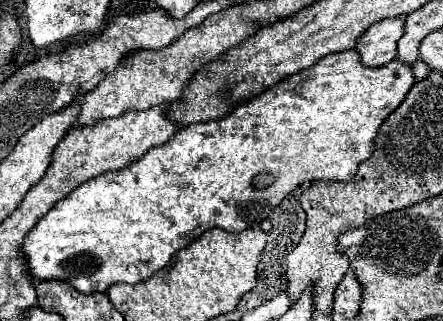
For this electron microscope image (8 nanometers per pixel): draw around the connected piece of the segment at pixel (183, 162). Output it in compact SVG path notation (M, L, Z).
M353 49L327 55L324 59L318 61L316 65L312 65L310 69L302 69L300 73L294 73L292 77L286 77L284 81L280 81L280 85L274 85L272 89L268 89L268 91L264 91L264 93L260 93L260 95L256 95L256 97L252 97L248 101L242 101L240 105L236 105L222 119L216 119L216 121L210 121L210 123L200 123L200 125L188 125L188 127L176 131L176 135L172 135L170 141L166 141L164 145L152 147L140 161L132 163L130 167L126 167L126 169L122 169L118 173L104 173L104 175L80 185L64 201L58 201L54 205L54 209L48 211L48 215L42 217L38 221L38 225L26 235L24 251L26 251L30 273L32 273L32 277L36 281L44 281L44 279L68 281L80 293L108 291L114 283L140 283L140 281L144 281L148 277L152 277L164 265L168 265L168 261L172 259L172 255L176 251L184 249L190 241L194 241L196 237L200 237L208 229L220 227L220 229L230 231L230 233L240 233L244 229L256 227L256 221L264 221L280 205L280 201L286 195L290 195L304 181L316 181L316 179L350 181L356 175L356 171L358 171L358 165L372 155L372 151L374 151L374 143L372 141L376 137L378 127L404 101L404 97L406 97L406 93L410 91L412 85L414 85L414 75L412 75L412 65L408 65L408 63L402 63L402 61L394 59L390 63L382 65L382 67L364 67L360 63L360 55Z

